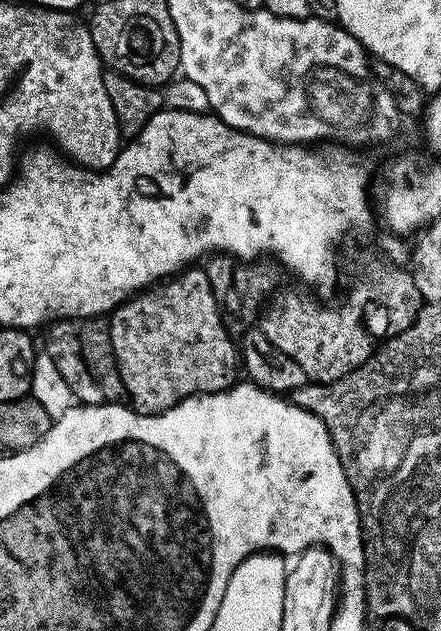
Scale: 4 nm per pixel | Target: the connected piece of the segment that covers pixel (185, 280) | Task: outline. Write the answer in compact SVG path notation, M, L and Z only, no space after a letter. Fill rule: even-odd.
M188 266L143 289L110 313L113 354L121 382L125 382L130 407L142 416L156 416L158 412L177 406L190 396L204 396L210 392L223 392L236 383L235 371L241 368L237 359L237 344L225 330L209 286L206 271L199 266Z

